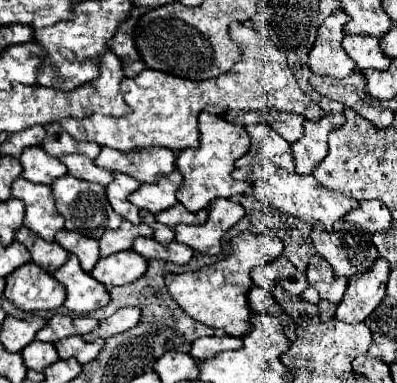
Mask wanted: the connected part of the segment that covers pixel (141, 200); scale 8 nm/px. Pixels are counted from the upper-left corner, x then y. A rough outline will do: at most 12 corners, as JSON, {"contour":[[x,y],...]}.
{"contour":[[178,170],[142,184],[130,202],[158,214],[178,204]]}

